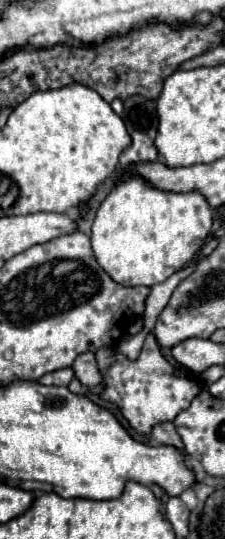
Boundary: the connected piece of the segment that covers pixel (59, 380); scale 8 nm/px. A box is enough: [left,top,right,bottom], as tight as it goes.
[39,368,75,386]

